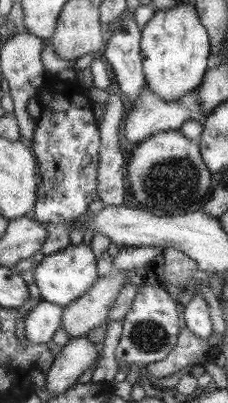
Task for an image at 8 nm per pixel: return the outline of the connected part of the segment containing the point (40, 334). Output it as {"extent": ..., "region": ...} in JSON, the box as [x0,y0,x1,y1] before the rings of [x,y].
{"extent":[26,301,65,344],"region":[[[48,301],[40,302],[26,318],[26,336],[35,344],[47,344],[63,328],[65,307]]]}

